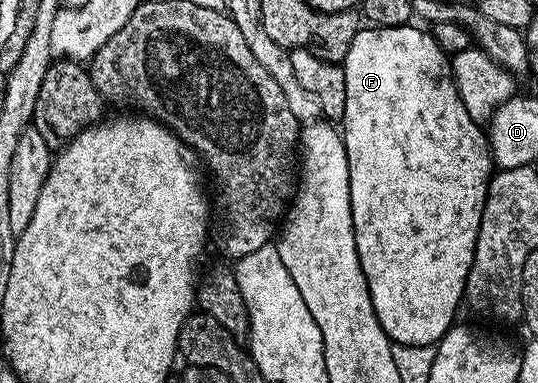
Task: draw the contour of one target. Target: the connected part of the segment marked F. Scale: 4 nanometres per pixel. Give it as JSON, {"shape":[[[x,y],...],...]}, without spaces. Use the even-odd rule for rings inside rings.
{"shape":[[[413,24],[377,26],[369,29],[373,30],[362,28],[355,35],[353,46],[347,52],[343,63],[347,88],[343,141],[349,161],[349,195],[353,213],[355,248],[359,252],[359,264],[363,268],[363,276],[369,285],[375,316],[390,343],[399,346],[432,346],[440,342],[444,334],[449,331],[449,327],[454,325],[456,306],[464,299],[465,278],[473,263],[473,253],[481,227],[481,214],[485,211],[485,198],[489,194],[489,184],[495,170],[495,163],[486,131],[468,115],[465,101],[457,92],[456,81],[450,77],[450,55],[441,49],[436,37],[432,33],[424,34],[423,31],[416,30]]]}

